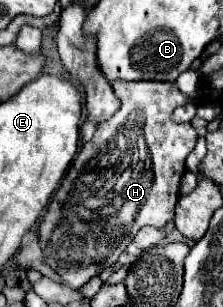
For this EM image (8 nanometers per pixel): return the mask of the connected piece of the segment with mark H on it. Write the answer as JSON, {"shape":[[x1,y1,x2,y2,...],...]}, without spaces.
{"shape":[[112,82,112,90,114,94,120,98,122,106,120,110,112,116,112,120,108,120,106,124,100,124,94,132,94,138,82,146,80,150,80,156,76,156,76,160,72,162,70,170,66,172,58,192,54,194,52,202,48,204,48,210,42,218,42,224,40,224,40,246,42,246,42,262,46,266,50,266,54,272,60,274,60,278,64,280,64,284,68,284,70,288,82,288,92,276,98,276,104,268,108,266,114,266,118,256,126,250,126,246,134,240,136,232,142,228,142,226,154,226,154,228,164,228,170,220,174,220,174,206,178,202,178,186,180,186,180,178,184,176,186,172,186,156,188,152,194,150,194,144,196,144,196,132,192,128,192,124,176,124,172,120,172,110,176,106,182,106,182,104,188,104,190,100,178,90,176,82]]}

